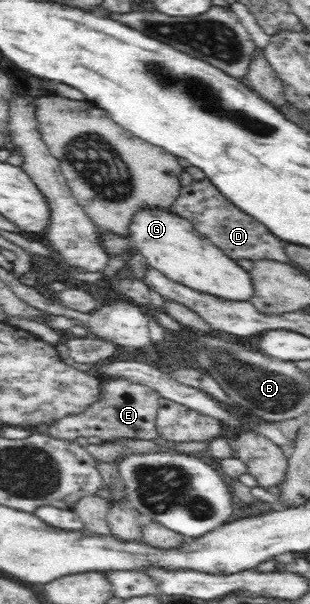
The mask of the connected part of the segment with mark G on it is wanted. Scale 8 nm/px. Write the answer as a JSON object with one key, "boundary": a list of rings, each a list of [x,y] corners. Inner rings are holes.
{"boundary":[[[143,208],[128,223],[131,245],[141,253],[157,271],[170,280],[201,293],[223,297],[224,300],[248,301],[254,295],[251,277],[210,239],[196,231],[188,219],[183,219],[169,209]]]}

